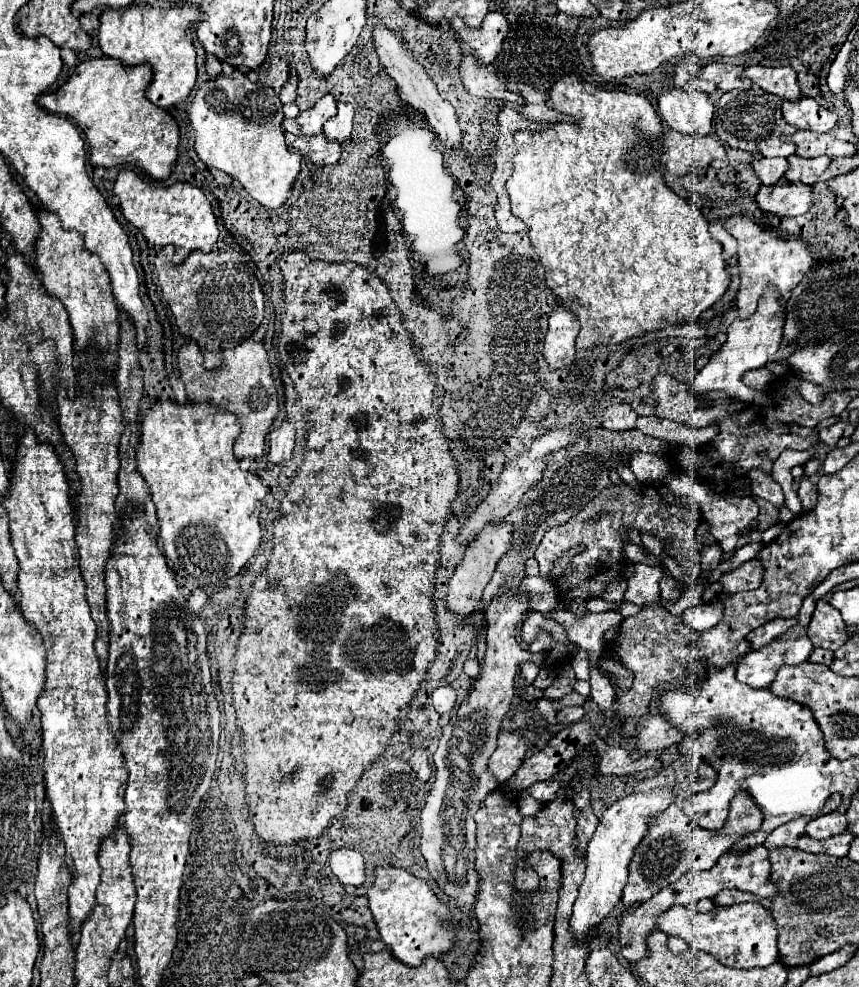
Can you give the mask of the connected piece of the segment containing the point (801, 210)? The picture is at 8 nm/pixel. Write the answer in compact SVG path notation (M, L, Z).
M782 183L772 187L760 187L756 193L756 205L762 211L774 215L796 217L804 215L812 207L812 187L802 183Z

